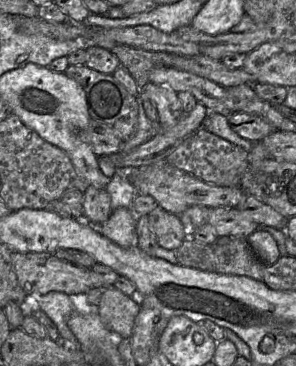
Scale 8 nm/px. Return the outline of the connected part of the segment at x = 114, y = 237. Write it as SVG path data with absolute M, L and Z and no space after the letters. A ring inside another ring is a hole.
M117 208L109 219L97 226L102 235L120 247L136 245L137 216L130 208Z

